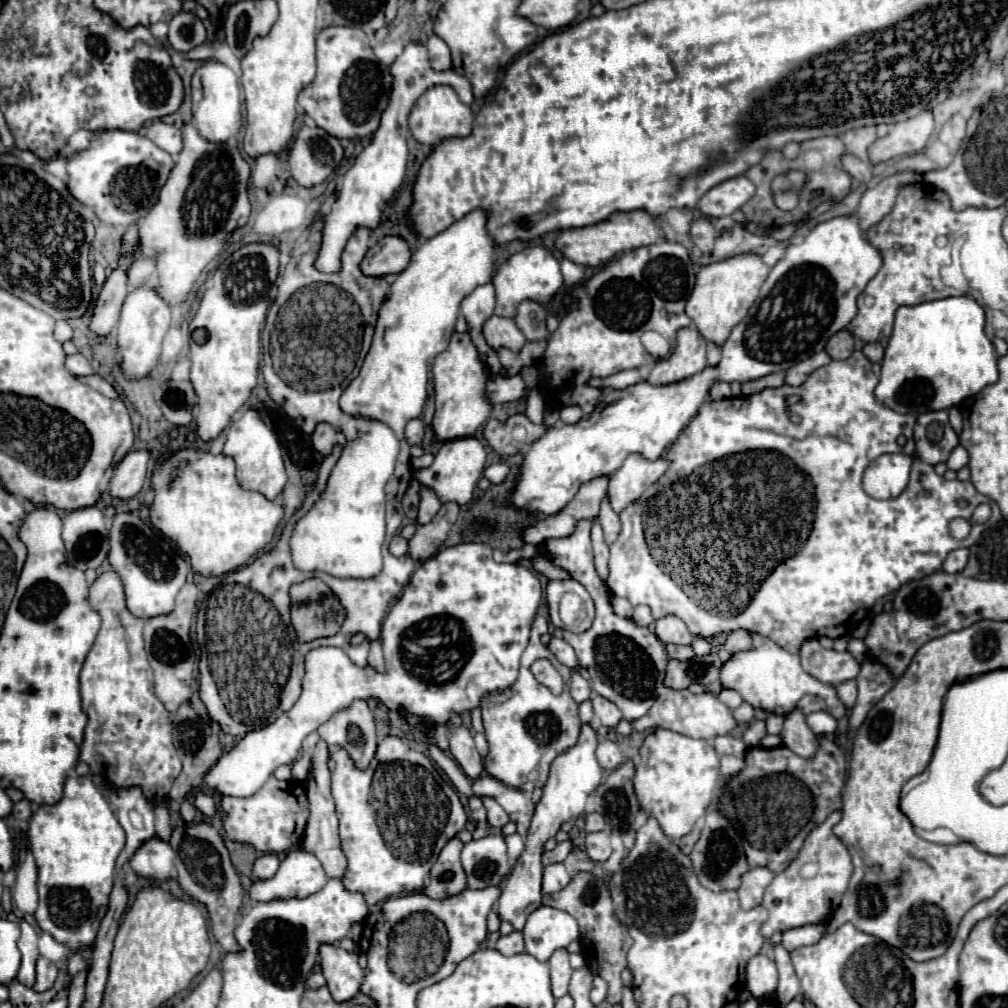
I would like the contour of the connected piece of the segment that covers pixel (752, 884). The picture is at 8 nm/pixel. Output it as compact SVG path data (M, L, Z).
M755 867L751 871L747 871L743 875L743 883L737 889L739 893L739 903L743 909L753 909L757 905L761 905L763 901L763 893L767 889L767 885L771 883L773 873L767 867Z

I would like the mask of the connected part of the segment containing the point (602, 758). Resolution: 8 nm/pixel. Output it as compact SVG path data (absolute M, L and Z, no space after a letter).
M601 741L599 743L599 747L597 747L597 759L599 759L599 765L603 769L607 769L607 771L619 767L625 761L621 749L613 741Z

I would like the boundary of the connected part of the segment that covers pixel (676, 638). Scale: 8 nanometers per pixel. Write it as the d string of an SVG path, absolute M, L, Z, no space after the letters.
M665 615L655 621L655 635L663 643L675 643L675 645L689 645L693 641L693 635L685 627L685 623L675 615Z

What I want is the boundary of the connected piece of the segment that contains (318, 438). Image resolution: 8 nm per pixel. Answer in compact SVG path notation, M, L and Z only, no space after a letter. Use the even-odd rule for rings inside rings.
M319 423L311 435L311 443L321 455L329 455L335 445L345 445L345 435L329 423Z

